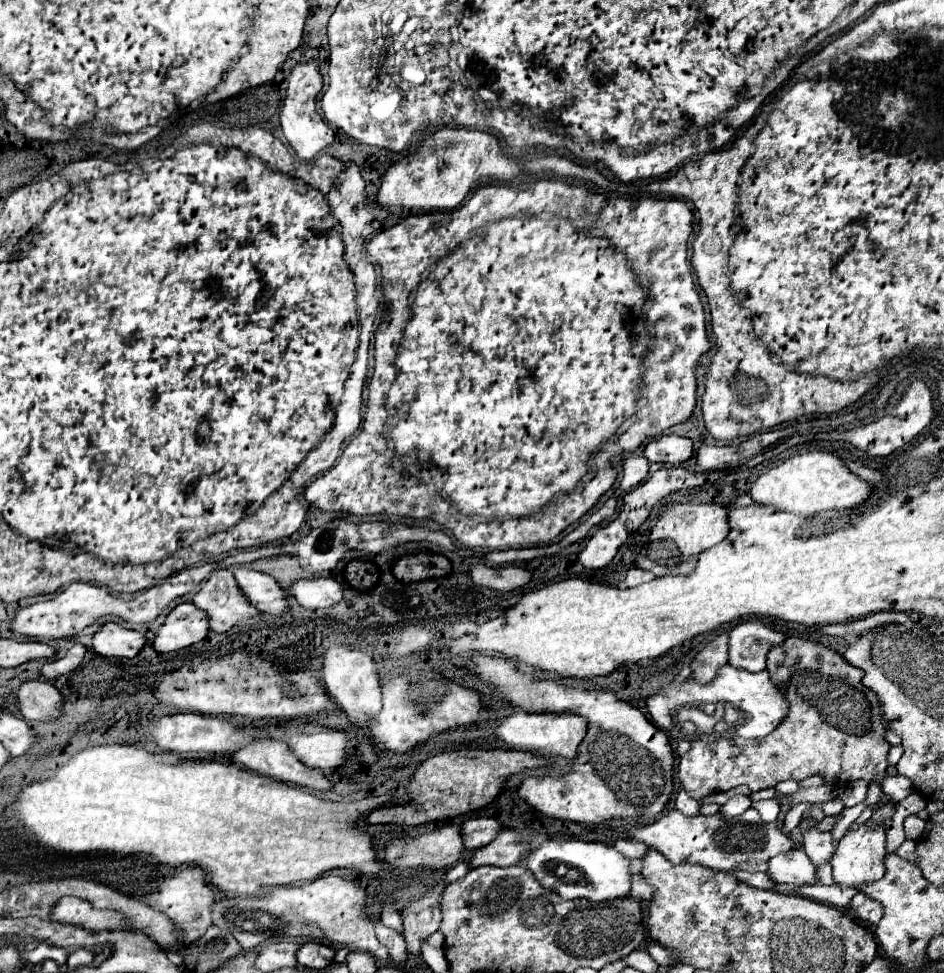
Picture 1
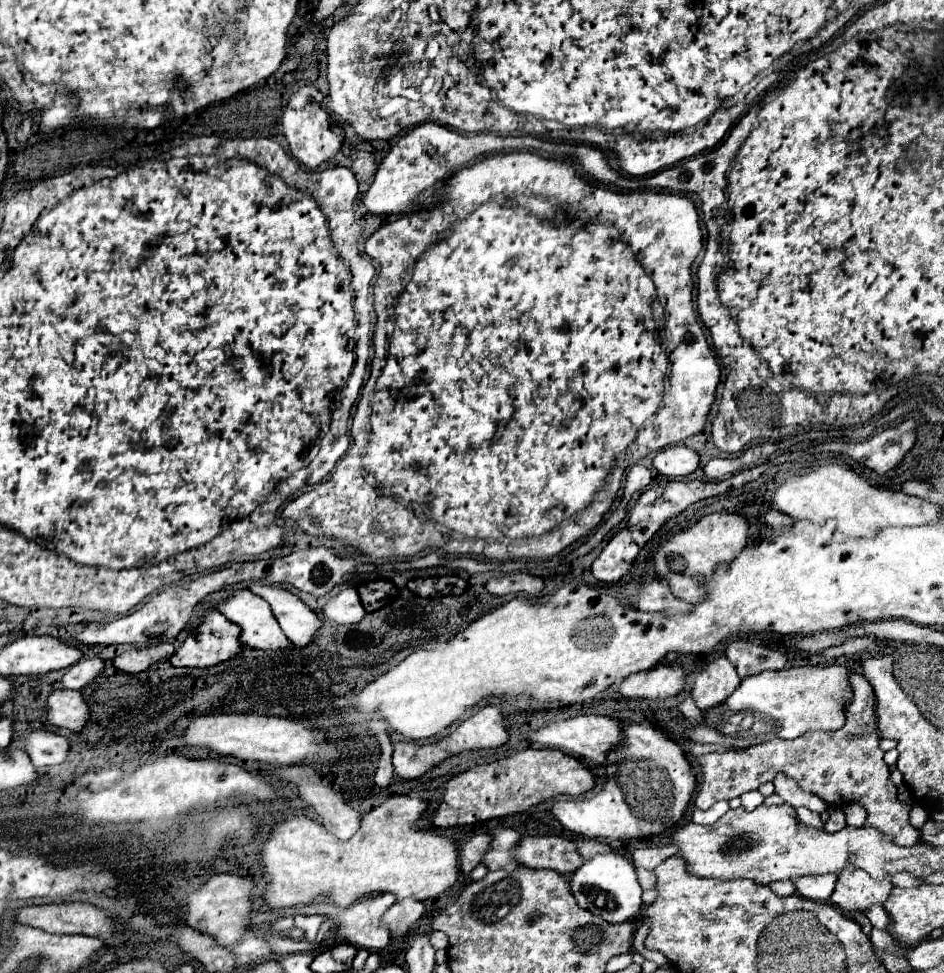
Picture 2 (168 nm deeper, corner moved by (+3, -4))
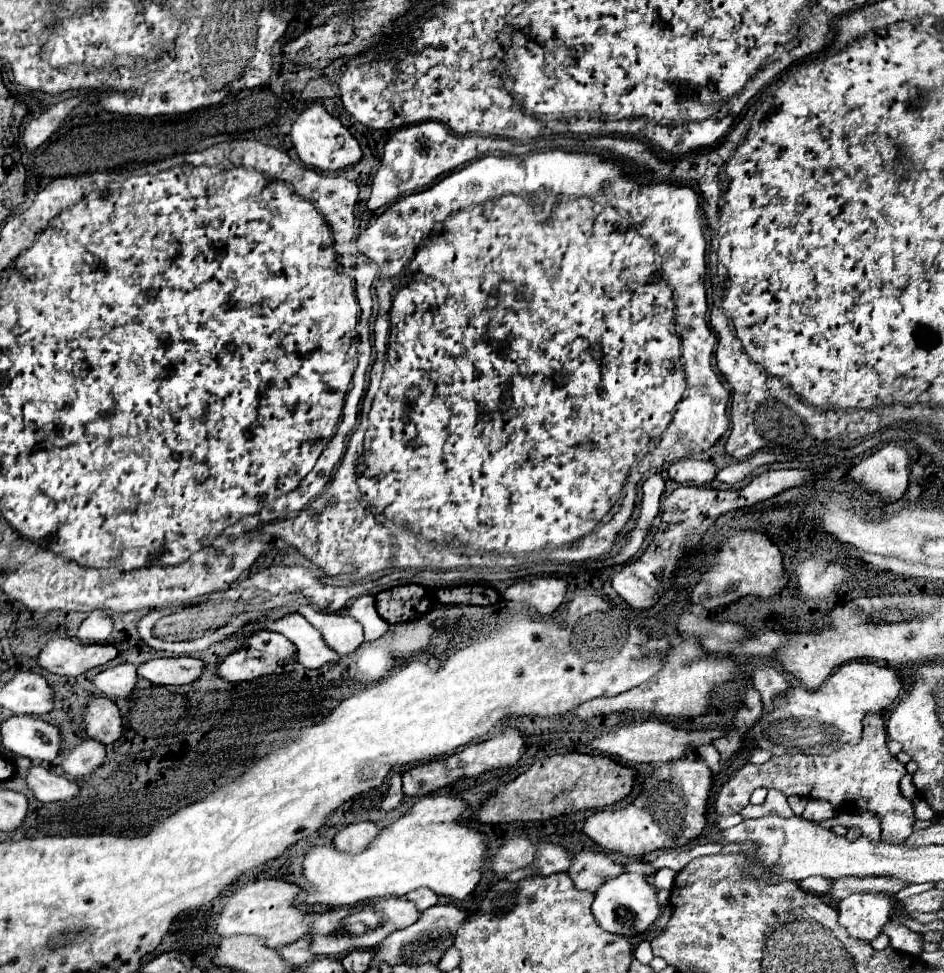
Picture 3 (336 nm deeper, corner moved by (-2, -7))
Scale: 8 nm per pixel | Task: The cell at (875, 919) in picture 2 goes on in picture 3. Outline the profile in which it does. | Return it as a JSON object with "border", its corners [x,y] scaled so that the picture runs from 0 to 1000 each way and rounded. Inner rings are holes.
{"border":[[[944,950],[935,958],[944,964],[944,972],[948,976],[969,980],[969,983],[974,983],[978,978],[978,962],[971,958],[965,958],[963,954],[952,952],[952,950]]]}

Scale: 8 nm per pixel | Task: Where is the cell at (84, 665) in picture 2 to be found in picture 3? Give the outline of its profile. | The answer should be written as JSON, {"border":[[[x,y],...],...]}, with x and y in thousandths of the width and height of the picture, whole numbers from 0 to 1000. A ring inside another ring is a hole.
{"border":[[[126,682],[120,687],[109,689],[101,695],[99,703],[115,717],[139,717],[141,709],[145,707],[145,684],[141,682]]]}

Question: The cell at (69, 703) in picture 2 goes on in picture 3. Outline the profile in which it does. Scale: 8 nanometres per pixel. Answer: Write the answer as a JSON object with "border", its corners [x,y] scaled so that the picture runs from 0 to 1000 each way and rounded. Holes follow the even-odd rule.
{"border":[[[101,717],[90,728],[92,754],[109,765],[118,765],[130,756],[130,738],[124,724],[115,717]]]}

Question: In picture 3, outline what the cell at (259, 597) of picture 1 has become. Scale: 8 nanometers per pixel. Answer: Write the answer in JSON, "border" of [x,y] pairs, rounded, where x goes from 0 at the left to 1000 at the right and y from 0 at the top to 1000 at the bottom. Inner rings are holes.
{"border":[[[319,623],[317,631],[325,635],[327,641],[332,641],[342,656],[346,656],[346,662],[355,666],[359,672],[374,672],[385,660],[385,643],[368,631],[342,631],[332,627],[329,623]]]}

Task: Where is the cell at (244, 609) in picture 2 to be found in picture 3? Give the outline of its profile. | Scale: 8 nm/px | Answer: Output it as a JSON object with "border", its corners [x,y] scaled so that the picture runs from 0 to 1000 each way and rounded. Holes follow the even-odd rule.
{"border":[[[308,631],[291,639],[281,639],[281,643],[287,650],[296,650],[304,654],[317,666],[315,680],[325,687],[340,687],[361,676],[355,668],[346,664],[340,650],[334,647],[329,641],[325,641],[325,637],[317,631]]]}

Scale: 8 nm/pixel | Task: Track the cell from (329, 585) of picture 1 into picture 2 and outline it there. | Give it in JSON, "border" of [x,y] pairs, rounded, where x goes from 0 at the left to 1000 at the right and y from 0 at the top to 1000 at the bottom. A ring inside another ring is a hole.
{"border":[[[375,603],[362,605],[339,628],[339,632],[343,632],[343,636],[354,638],[354,640],[364,640],[364,642],[379,640],[383,636],[383,630],[388,630],[388,628],[386,628]]]}

